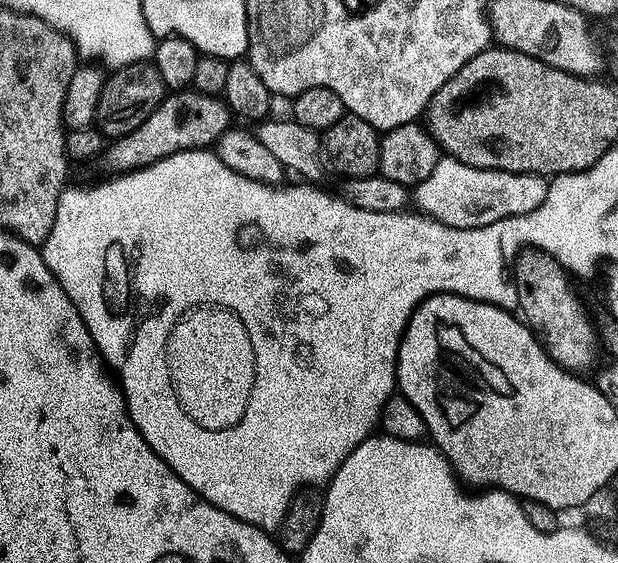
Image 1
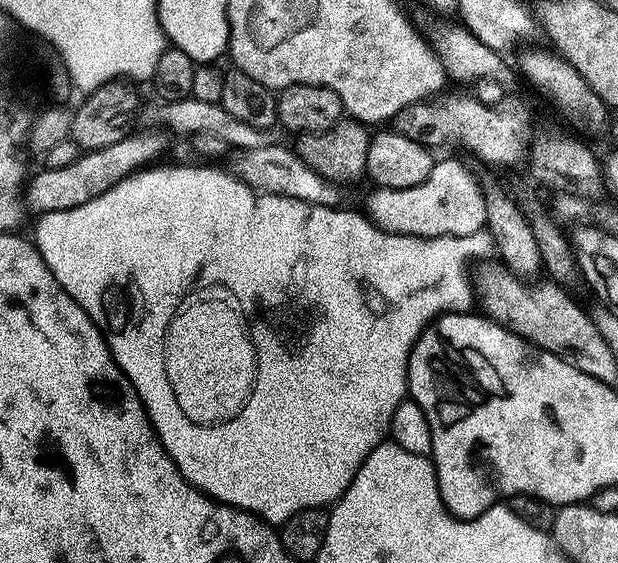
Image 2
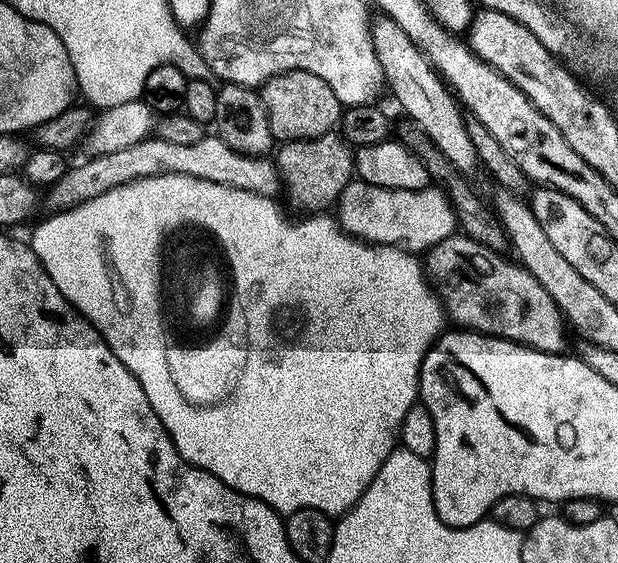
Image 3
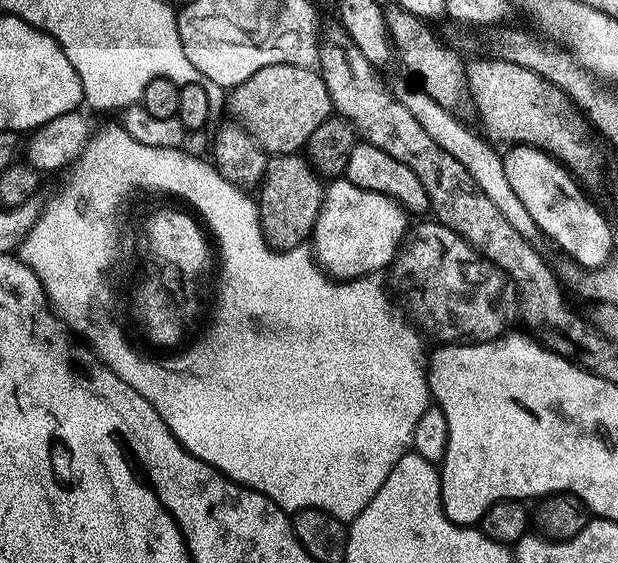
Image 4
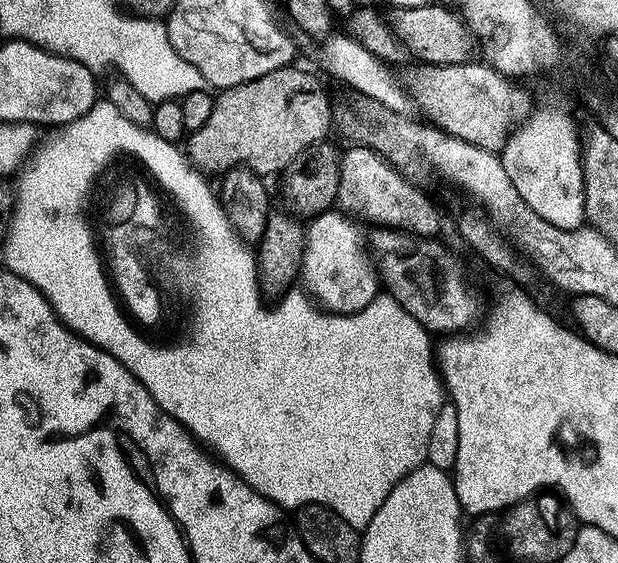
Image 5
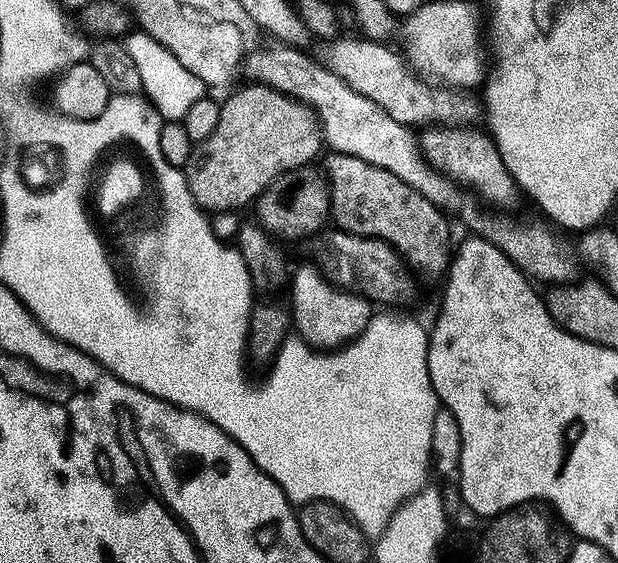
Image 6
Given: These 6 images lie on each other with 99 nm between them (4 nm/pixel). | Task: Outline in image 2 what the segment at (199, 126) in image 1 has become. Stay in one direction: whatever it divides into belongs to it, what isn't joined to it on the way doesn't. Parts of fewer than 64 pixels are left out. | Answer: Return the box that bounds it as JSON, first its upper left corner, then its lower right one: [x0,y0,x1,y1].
[26,130,169,214]

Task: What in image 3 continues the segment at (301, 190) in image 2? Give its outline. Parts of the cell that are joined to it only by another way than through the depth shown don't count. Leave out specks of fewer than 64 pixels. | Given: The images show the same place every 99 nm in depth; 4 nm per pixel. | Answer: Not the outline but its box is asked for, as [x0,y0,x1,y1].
[47,134,282,210]

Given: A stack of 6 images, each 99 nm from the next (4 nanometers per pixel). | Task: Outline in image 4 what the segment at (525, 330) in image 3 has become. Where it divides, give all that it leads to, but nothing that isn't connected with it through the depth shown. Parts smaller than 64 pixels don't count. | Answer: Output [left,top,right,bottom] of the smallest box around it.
[394,222,522,344]

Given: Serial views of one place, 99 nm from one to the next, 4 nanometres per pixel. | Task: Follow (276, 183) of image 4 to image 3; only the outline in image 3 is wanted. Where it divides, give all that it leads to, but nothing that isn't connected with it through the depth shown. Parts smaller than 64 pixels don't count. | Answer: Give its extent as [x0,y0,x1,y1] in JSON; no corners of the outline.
[274,131,356,214]

